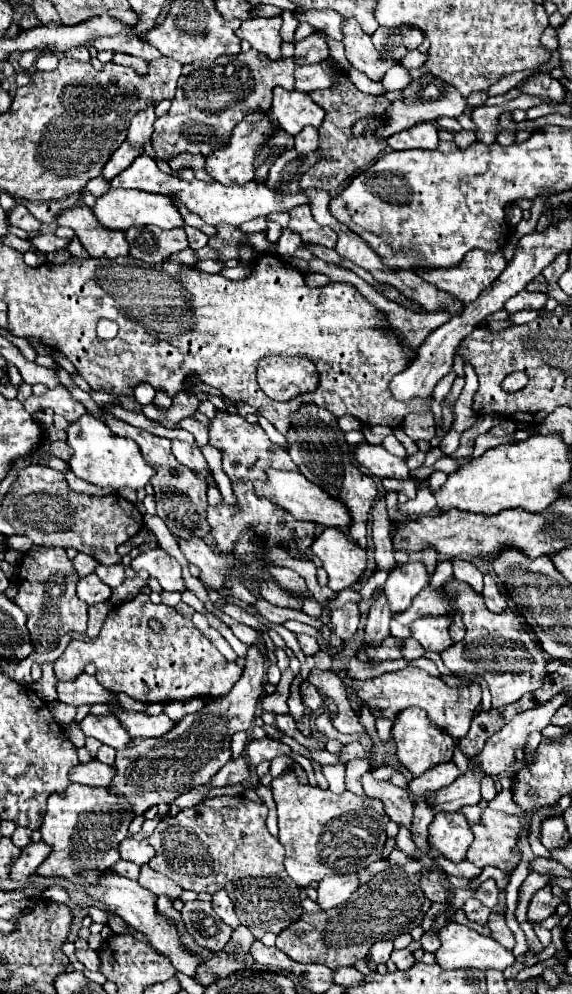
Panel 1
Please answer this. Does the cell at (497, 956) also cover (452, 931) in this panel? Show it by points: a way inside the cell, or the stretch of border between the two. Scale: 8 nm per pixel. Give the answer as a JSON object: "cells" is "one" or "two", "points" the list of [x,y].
{"cells":"one","points":[[490,958]]}

